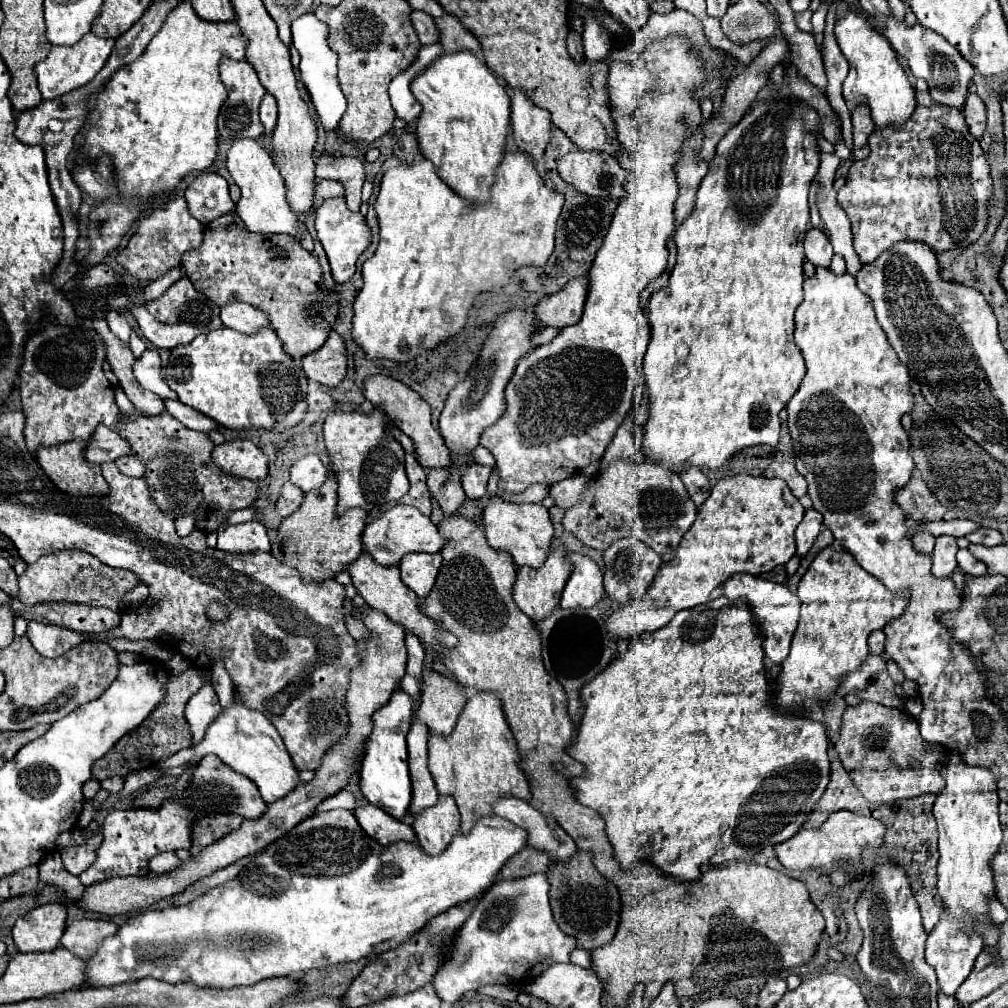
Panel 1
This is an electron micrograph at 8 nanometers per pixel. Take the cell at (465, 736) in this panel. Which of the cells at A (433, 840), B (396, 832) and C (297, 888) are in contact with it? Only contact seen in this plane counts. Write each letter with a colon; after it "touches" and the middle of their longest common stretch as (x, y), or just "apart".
A: touches (456, 806)
B: apart
C: touches (475, 822)

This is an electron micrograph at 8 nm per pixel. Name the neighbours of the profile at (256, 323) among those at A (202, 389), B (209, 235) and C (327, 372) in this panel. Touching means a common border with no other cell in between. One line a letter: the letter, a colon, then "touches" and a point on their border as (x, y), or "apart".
A: touches (243, 332)
B: touches (252, 306)
C: apart

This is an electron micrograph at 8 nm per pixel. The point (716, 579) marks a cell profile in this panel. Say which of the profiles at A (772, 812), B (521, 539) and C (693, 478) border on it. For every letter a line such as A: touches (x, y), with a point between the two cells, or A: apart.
A: touches (672, 617)
B: apart
C: touches (706, 497)

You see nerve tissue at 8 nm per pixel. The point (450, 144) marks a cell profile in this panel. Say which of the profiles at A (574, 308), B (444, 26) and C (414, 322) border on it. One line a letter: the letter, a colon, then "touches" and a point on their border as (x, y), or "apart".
A: apart
B: touches (460, 50)
C: touches (460, 193)

